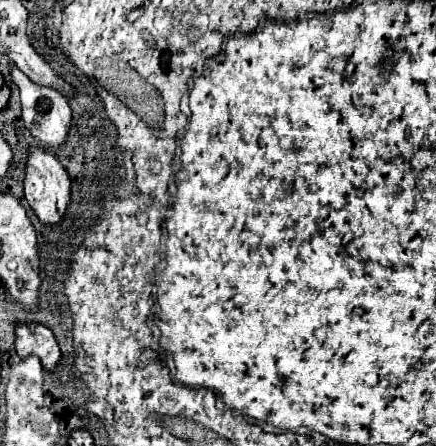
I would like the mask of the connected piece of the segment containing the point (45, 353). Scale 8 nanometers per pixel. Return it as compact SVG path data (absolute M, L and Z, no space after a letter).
M16 323L16 353L20 357L36 355L46 371L54 371L62 359L56 337L40 323Z

